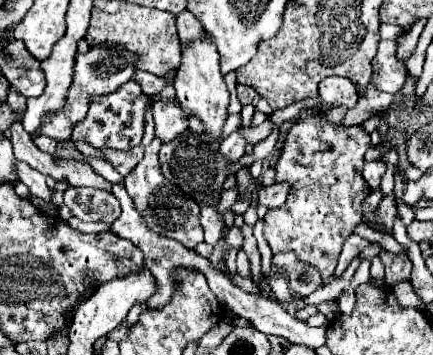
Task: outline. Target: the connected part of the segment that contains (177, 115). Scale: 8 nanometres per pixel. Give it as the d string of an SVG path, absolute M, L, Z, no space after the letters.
M155 98L153 104L153 120L155 120L155 136L165 144L177 138L183 130L187 130L187 114L181 110L177 102Z

